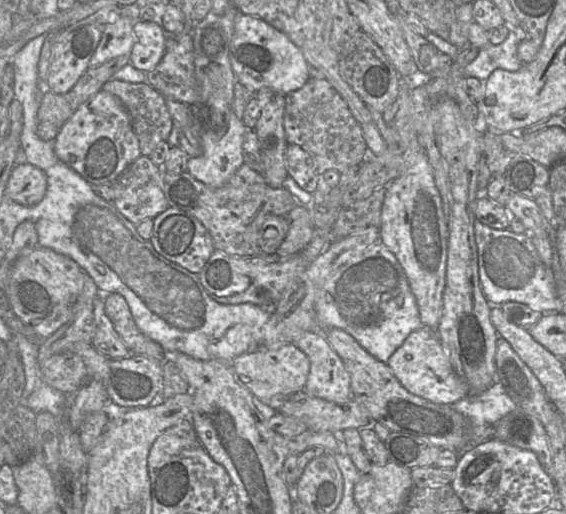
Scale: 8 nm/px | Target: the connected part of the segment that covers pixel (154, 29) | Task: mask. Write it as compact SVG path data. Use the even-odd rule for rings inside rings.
M137 19L133 24L134 44L129 54L130 63L149 72L162 59L167 48L167 33L154 21Z

